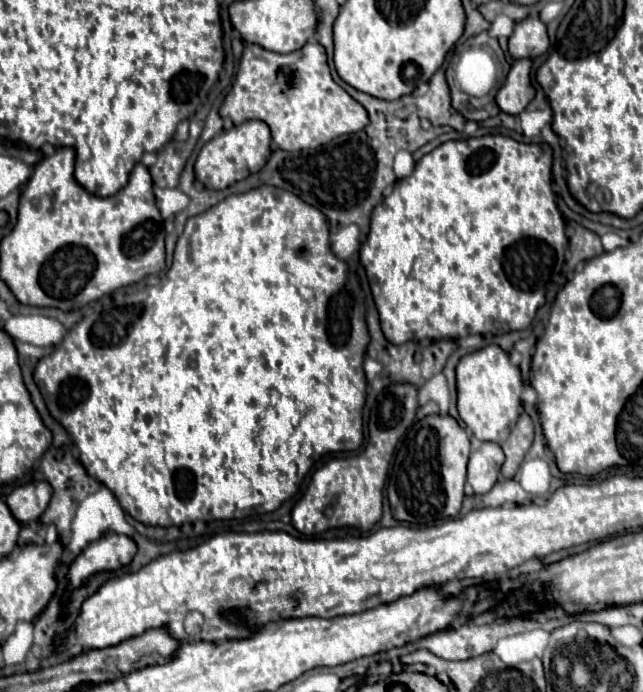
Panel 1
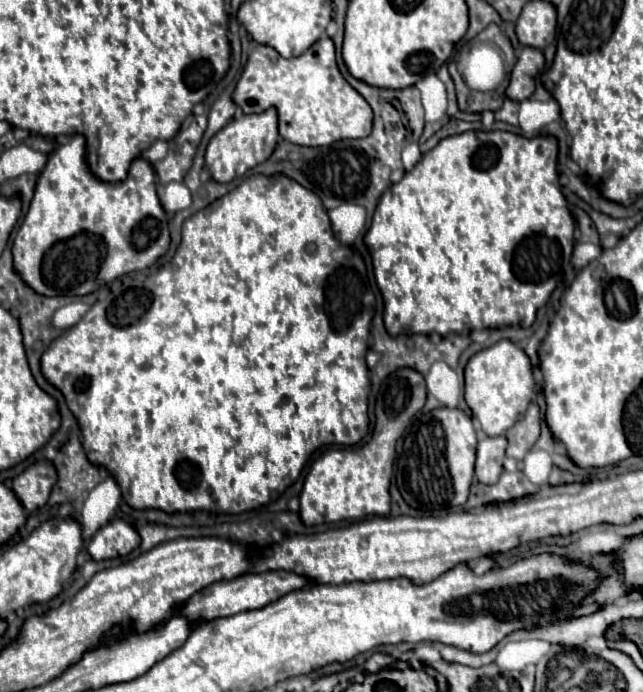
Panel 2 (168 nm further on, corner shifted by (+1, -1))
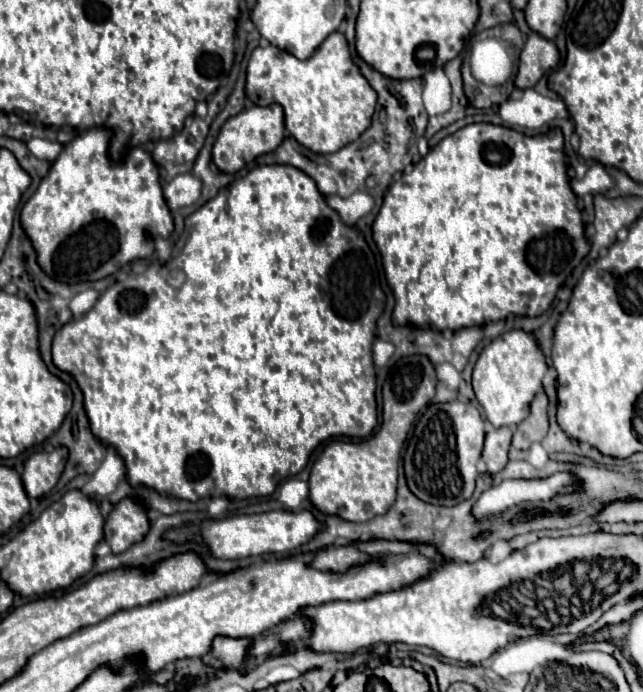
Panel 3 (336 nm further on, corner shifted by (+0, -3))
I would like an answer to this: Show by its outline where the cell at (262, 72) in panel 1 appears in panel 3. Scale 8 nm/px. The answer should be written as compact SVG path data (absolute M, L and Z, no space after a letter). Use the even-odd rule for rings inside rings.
M332 32L306 60L298 60L276 46L258 46L248 60L246 96L258 106L280 104L290 136L320 154L336 152L358 140L370 126L376 106L376 92L360 76L350 58L346 38L340 32Z

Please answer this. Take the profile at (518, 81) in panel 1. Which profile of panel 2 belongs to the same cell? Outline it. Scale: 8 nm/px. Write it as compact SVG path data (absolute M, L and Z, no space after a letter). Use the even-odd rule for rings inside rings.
M525 46L513 72L511 72L511 82L507 86L507 96L511 100L527 100L533 90L535 90L535 76L545 66L545 56L541 50Z

